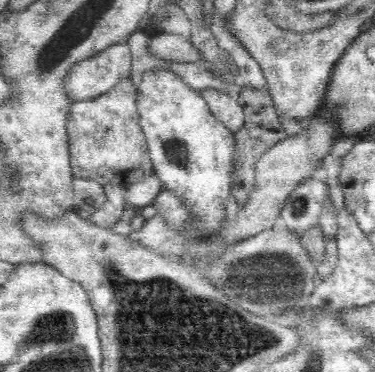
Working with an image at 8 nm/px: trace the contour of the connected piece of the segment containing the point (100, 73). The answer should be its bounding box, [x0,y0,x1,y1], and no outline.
[64,43,131,102]

